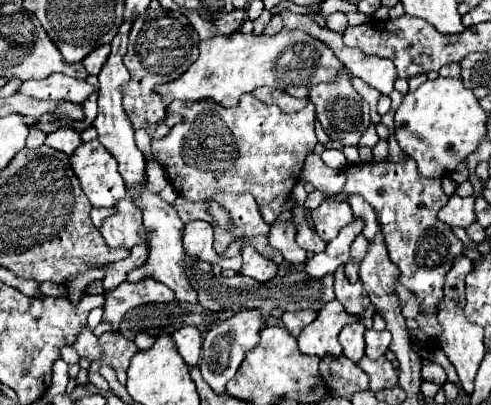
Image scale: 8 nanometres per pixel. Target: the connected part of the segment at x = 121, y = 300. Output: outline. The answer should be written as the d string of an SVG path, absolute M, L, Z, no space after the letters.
M143 279L137 283L123 283L115 287L113 291L103 291L105 305L103 305L103 321L109 325L115 325L111 331L117 333L117 325L121 323L123 315L139 305L145 303L169 303L173 301L173 291L155 281L155 279Z

